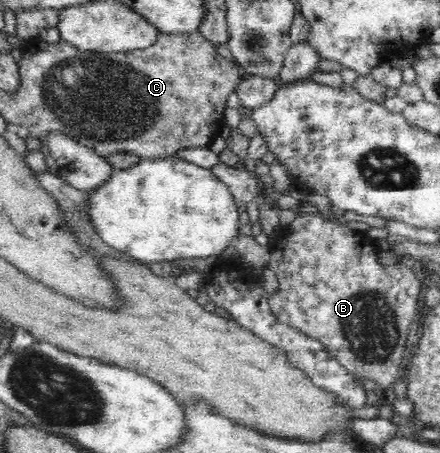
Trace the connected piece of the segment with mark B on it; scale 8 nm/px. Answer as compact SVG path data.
M321 212L296 216L282 231L273 234L267 247L270 250L267 267L275 272L280 284L268 300L277 322L305 331L305 334L320 340L329 354L337 357L351 373L375 381L377 392L393 384L407 365L403 356L404 346L407 346L409 328L419 310L423 286L418 269L405 263L381 264L374 238L365 232L351 230L346 224L335 223Z

